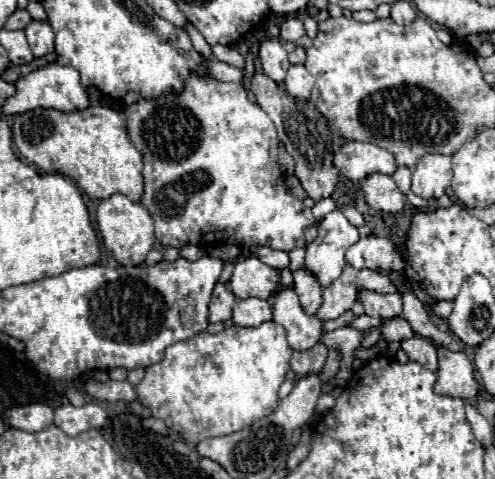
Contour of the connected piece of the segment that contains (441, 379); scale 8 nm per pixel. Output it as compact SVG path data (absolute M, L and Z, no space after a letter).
M438 346L438 370L434 392L442 396L456 396L462 400L474 400L478 394L478 382L474 368L464 352L452 352Z

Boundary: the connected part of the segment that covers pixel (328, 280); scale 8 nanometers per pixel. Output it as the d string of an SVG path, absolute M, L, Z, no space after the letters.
M340 210L326 214L318 222L318 240L306 246L306 264L322 288L330 286L346 268L346 248L360 240L358 228L352 226Z

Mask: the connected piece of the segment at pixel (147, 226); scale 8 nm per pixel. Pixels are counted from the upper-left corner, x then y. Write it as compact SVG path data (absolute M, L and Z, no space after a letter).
M112 194L110 198L102 200L96 210L98 230L104 242L104 248L124 266L142 264L146 254L152 250L154 244L154 220L150 212L140 202L130 202L124 194Z

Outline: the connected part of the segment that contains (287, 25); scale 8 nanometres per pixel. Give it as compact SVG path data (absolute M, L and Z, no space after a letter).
M288 18L282 22L282 26L280 26L280 40L282 42L286 42L286 40L296 42L302 36L304 36L304 26L298 18Z

